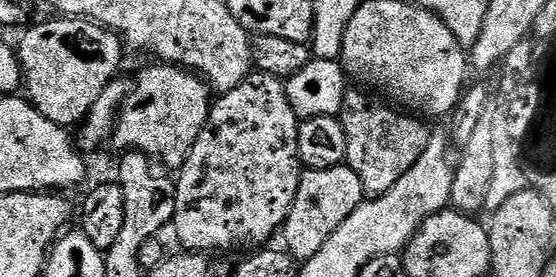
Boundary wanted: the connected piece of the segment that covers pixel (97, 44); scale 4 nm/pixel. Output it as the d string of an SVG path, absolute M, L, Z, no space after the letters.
M55 18L59 20L47 20L44 24L35 24L17 43L17 55L20 64L23 65L25 77L25 92L29 102L49 122L59 124L70 129L78 125L89 114L95 97L109 86L111 81L120 75L119 67L123 64L123 52L125 45L110 28L96 24L93 20L82 18Z

